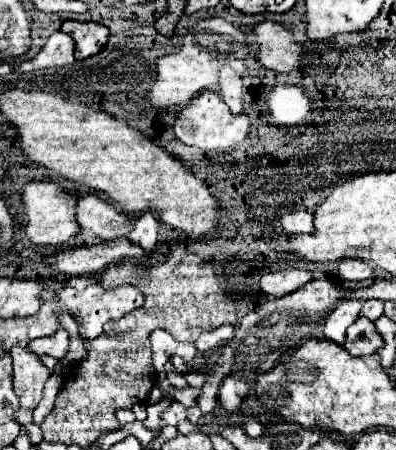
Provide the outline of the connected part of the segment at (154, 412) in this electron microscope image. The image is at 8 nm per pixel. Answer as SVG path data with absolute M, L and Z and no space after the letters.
M161 399L159 403L155 403L155 405L149 405L147 407L147 421L145 421L145 425L151 429L151 431L161 431L161 413L167 409L167 405L171 403L173 399Z

